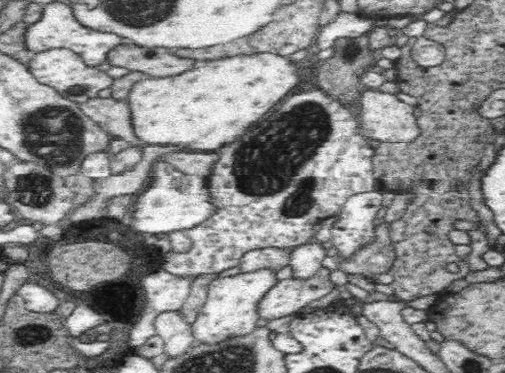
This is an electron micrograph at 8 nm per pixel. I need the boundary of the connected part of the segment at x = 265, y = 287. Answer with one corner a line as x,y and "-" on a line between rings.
266,268
244,271
232,277
214,279
207,288
207,295
203,307
200,309
194,325
189,327
197,342
224,341
232,335
251,333
256,328
262,299
278,285
276,277
278,269

